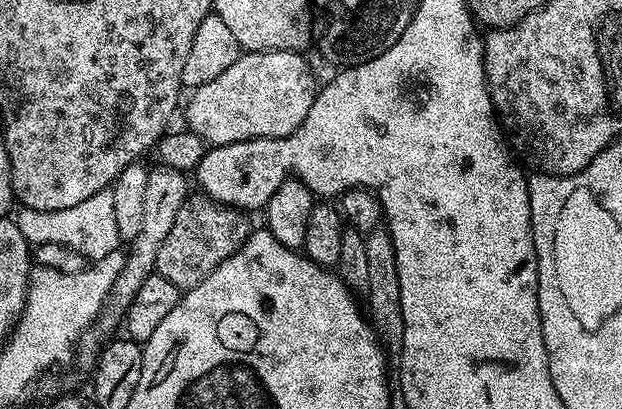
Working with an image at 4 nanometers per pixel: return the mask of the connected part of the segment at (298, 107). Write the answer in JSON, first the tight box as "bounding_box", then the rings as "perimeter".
{"bounding_box":[186,51,317,147],"perimeter":[[[248,51],[240,54],[239,59],[233,61],[233,65],[229,65],[229,69],[225,69],[225,73],[213,77],[213,81],[209,81],[205,85],[194,88],[192,95],[195,96],[187,103],[186,130],[192,131],[197,137],[201,137],[204,144],[210,145],[211,147],[220,147],[221,145],[229,145],[237,141],[249,141],[250,139],[284,139],[285,136],[291,135],[305,121],[309,109],[313,109],[313,101],[317,94],[315,75],[311,72],[310,65],[303,58],[304,56],[297,51]]]}

